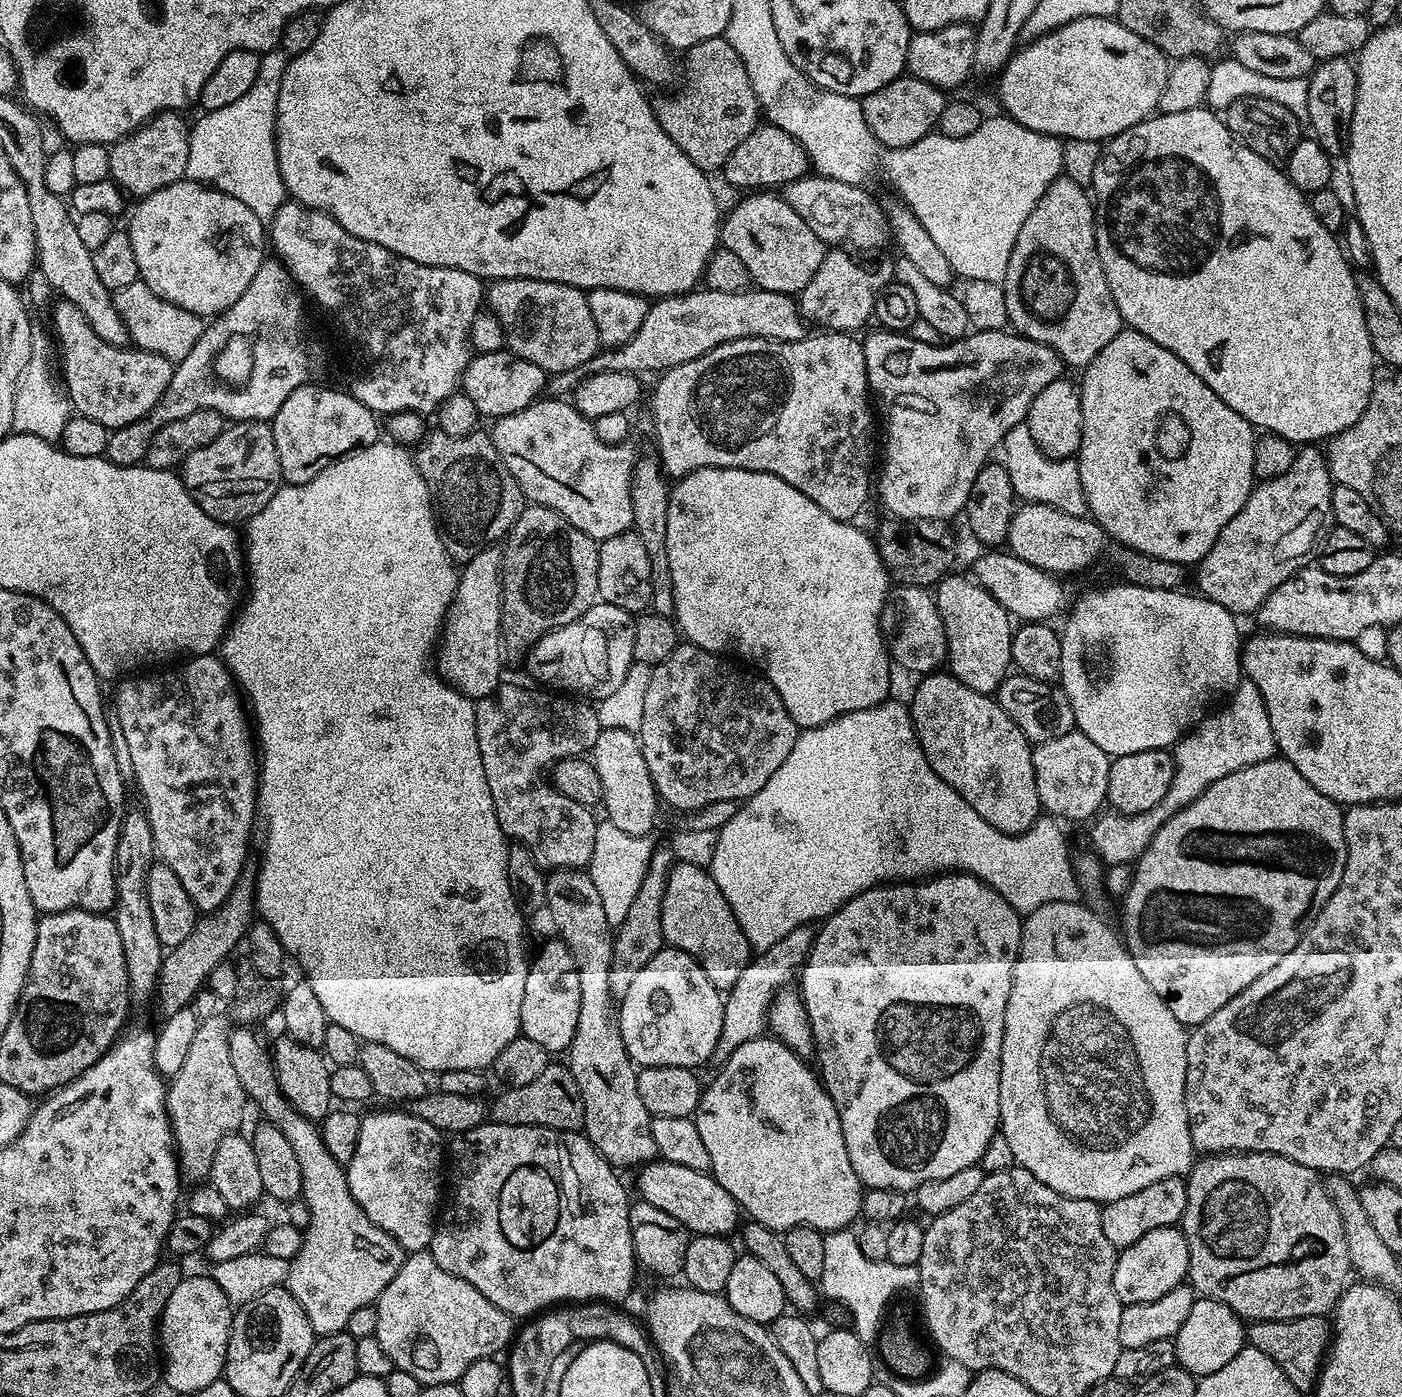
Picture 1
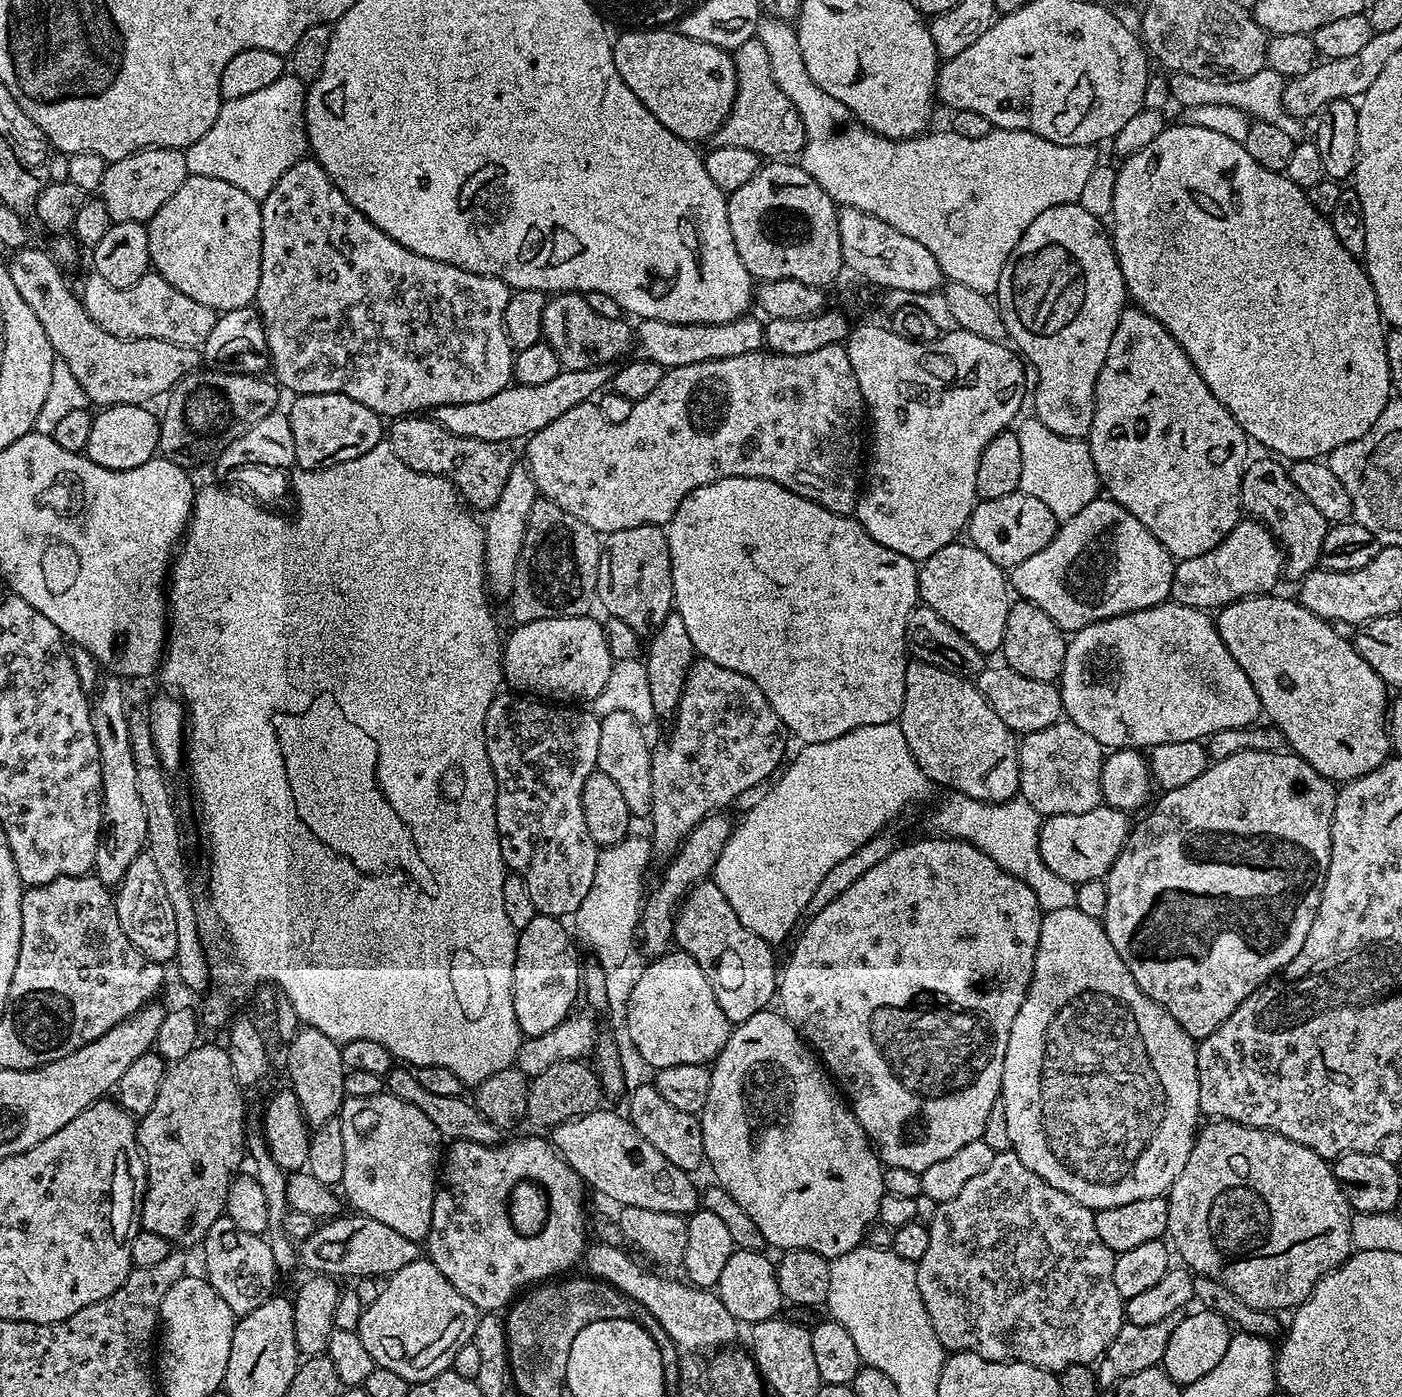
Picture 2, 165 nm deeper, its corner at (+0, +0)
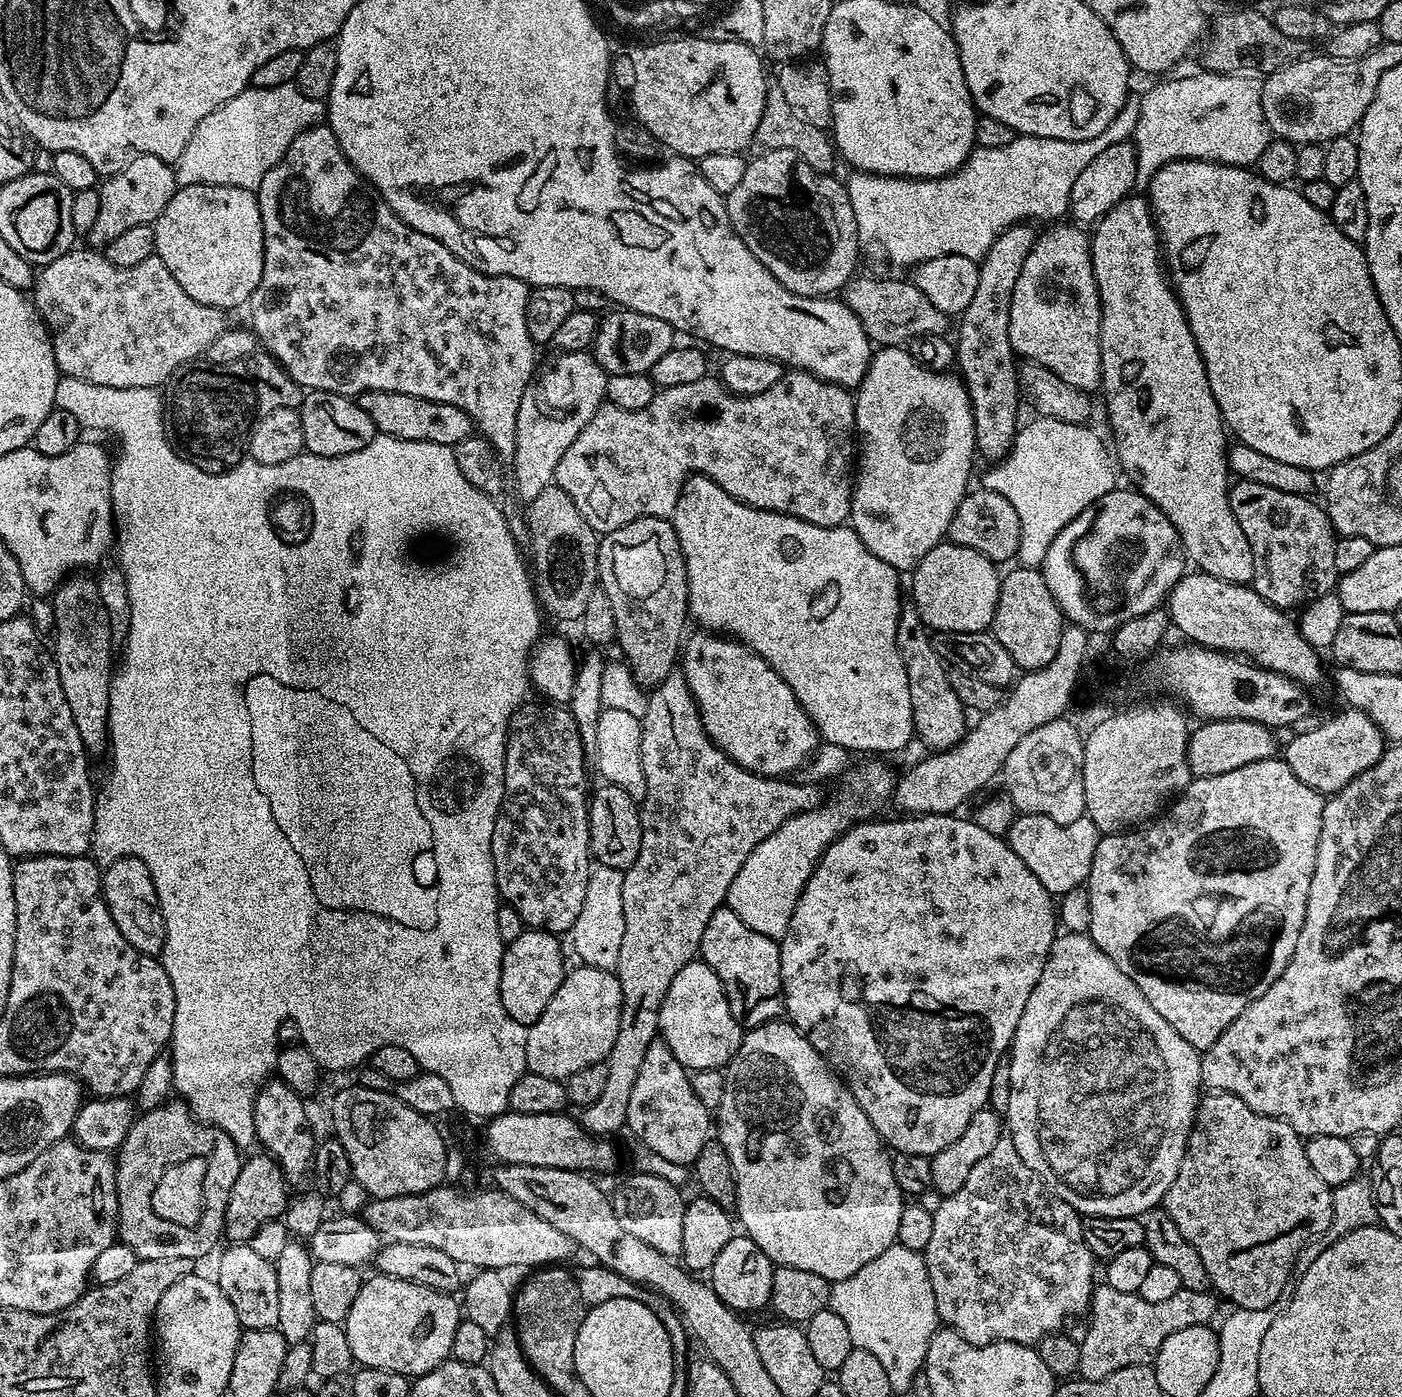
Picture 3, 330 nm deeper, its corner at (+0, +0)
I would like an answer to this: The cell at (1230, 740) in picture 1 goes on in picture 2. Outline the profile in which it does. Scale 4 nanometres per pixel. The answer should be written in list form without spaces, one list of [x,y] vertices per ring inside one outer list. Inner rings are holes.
[[[1107,806],[1086,810],[1086,814],[1047,817],[1040,826],[1042,862],[1046,862],[1046,866],[1058,874],[1058,878],[1066,878],[1066,882],[1074,885],[1104,880],[1118,854],[1122,854],[1122,846],[1127,842],[1132,826],[1129,813]]]

